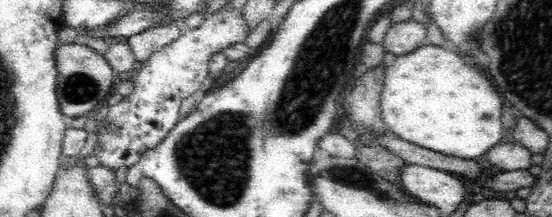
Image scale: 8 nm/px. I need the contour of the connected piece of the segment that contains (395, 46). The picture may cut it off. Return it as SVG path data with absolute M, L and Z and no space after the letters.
M412 17L394 24L385 34L383 48L399 56L426 45L428 43L426 40L427 24L419 23Z

